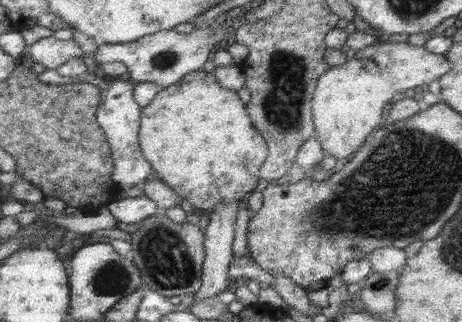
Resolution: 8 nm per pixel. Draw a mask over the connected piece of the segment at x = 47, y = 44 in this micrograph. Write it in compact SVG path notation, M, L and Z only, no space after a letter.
M55 36L38 39L34 44L28 46L24 53L25 60L38 62L48 69L58 71L73 58L85 56L84 49L75 39L58 40Z

